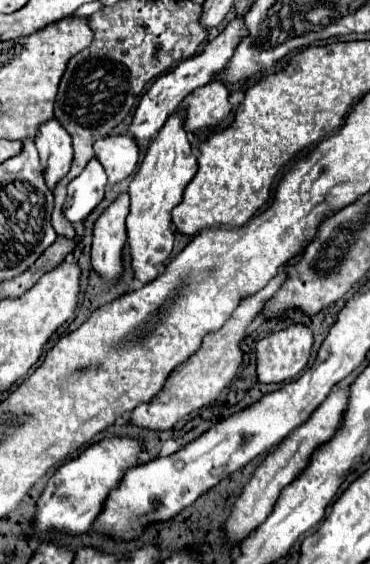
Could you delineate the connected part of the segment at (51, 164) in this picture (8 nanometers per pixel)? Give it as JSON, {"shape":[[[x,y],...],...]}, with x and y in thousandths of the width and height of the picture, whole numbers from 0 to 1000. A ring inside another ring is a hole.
{"shape":[[[135,213],[108,223],[97,241],[97,262],[108,270],[108,287],[119,298],[124,330],[135,337],[184,309],[195,287],[195,248],[189,238],[162,223],[162,216]]]}

